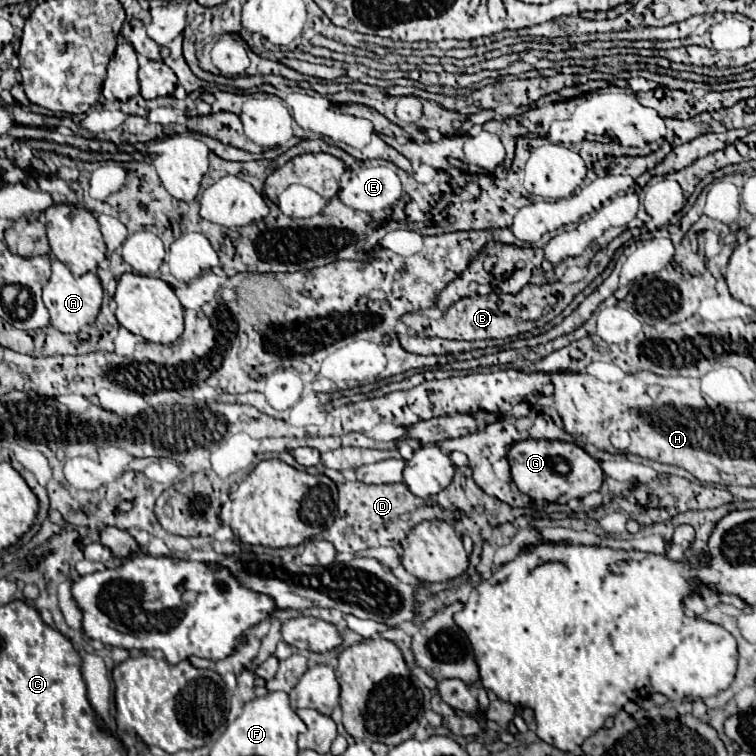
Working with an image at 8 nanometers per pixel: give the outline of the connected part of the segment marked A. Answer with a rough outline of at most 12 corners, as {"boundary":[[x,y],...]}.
{"boundary":[[52,259],[42,289],[50,325],[78,333],[94,323],[102,285]]}

